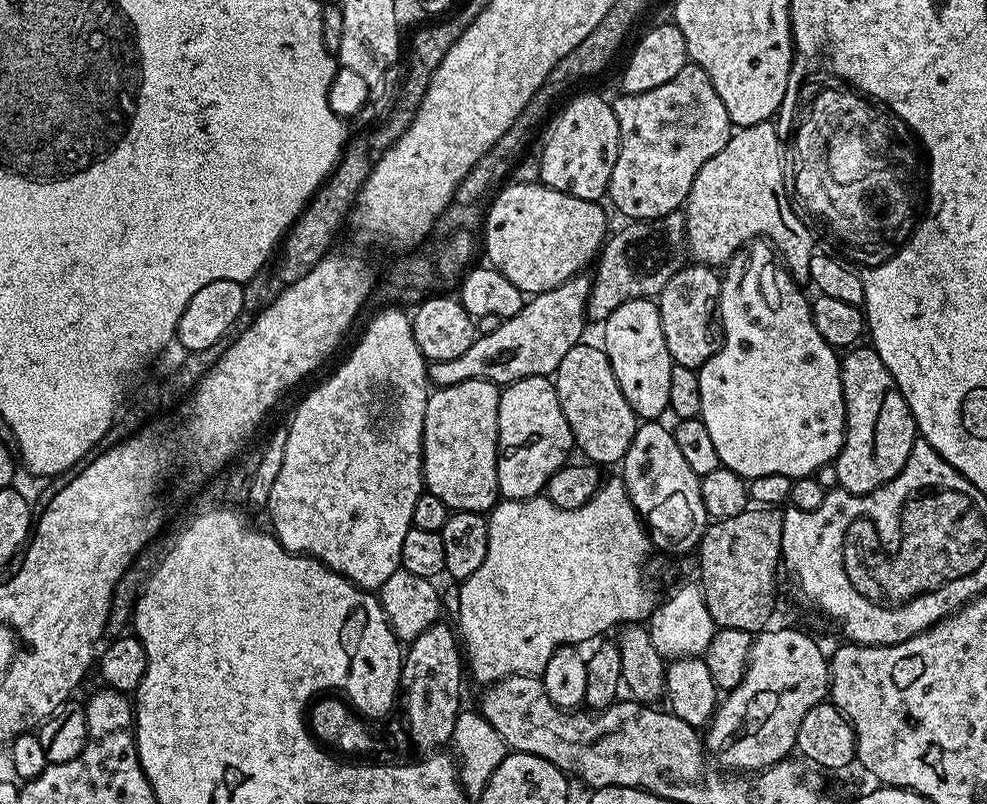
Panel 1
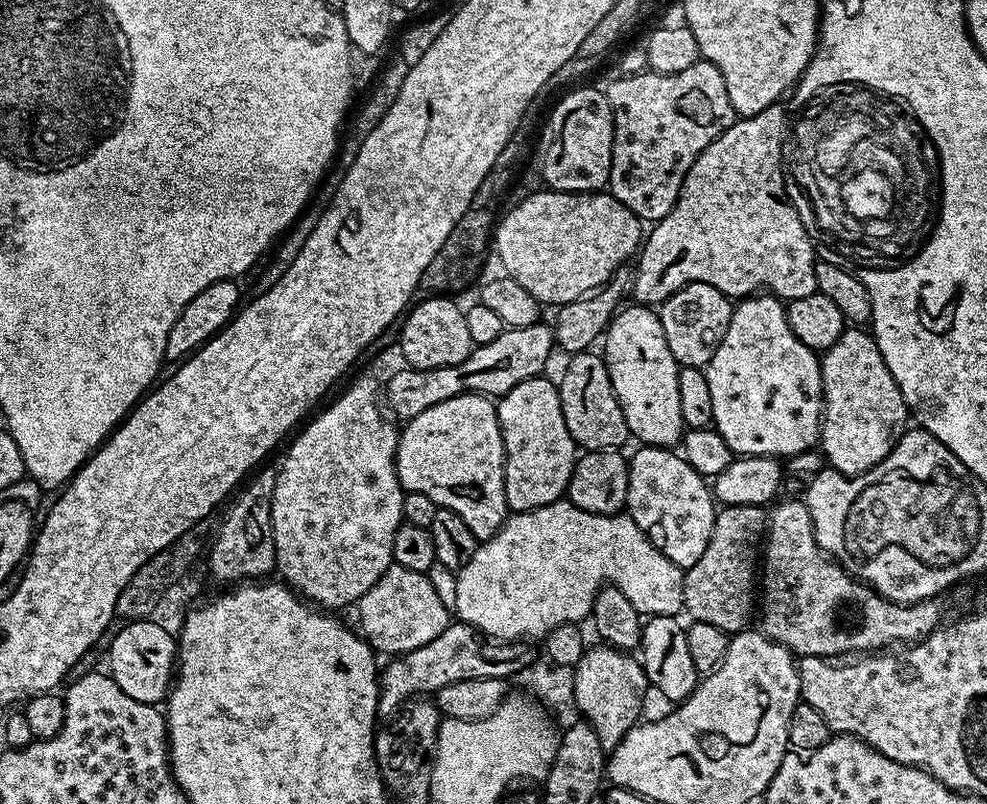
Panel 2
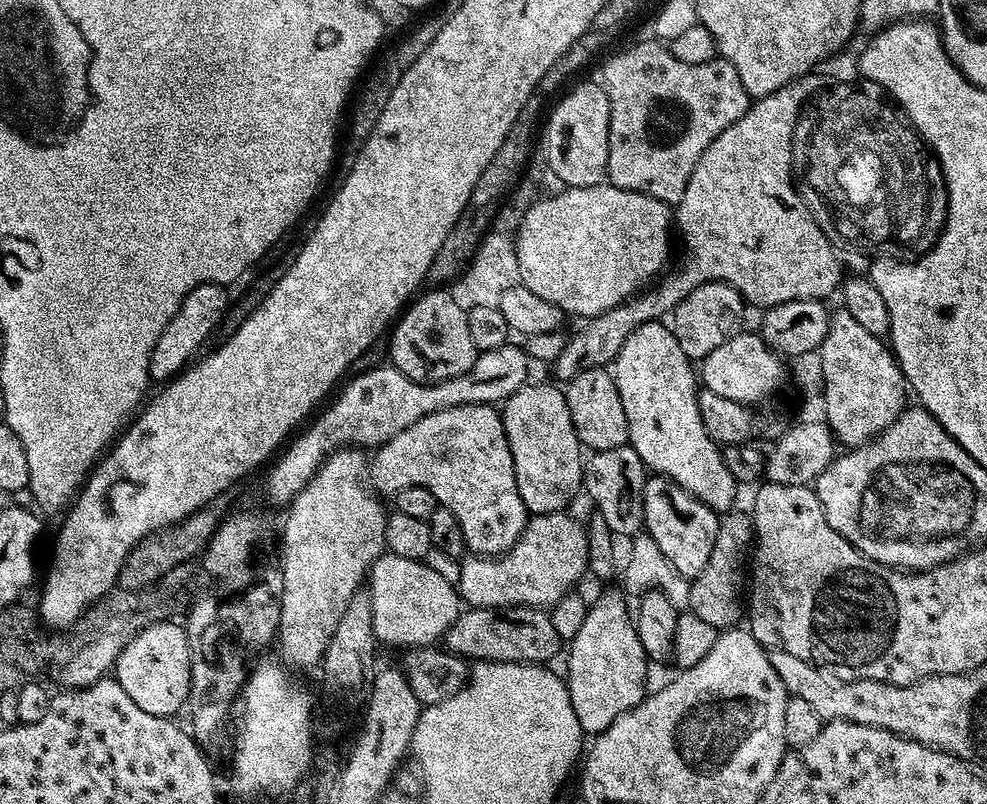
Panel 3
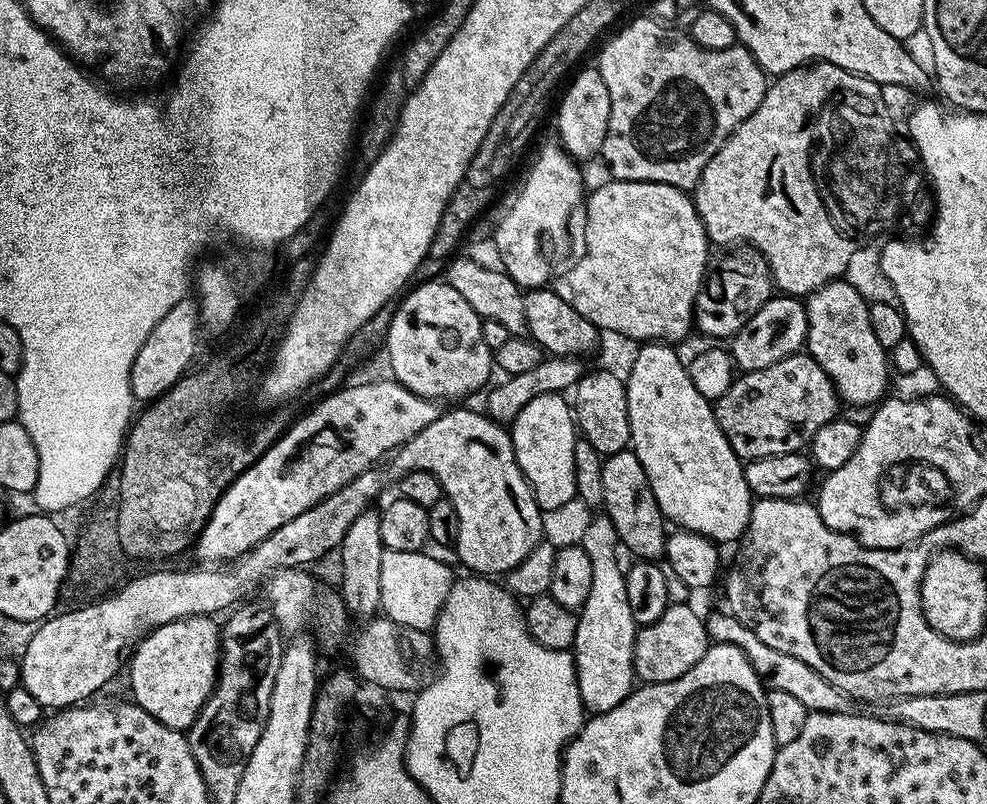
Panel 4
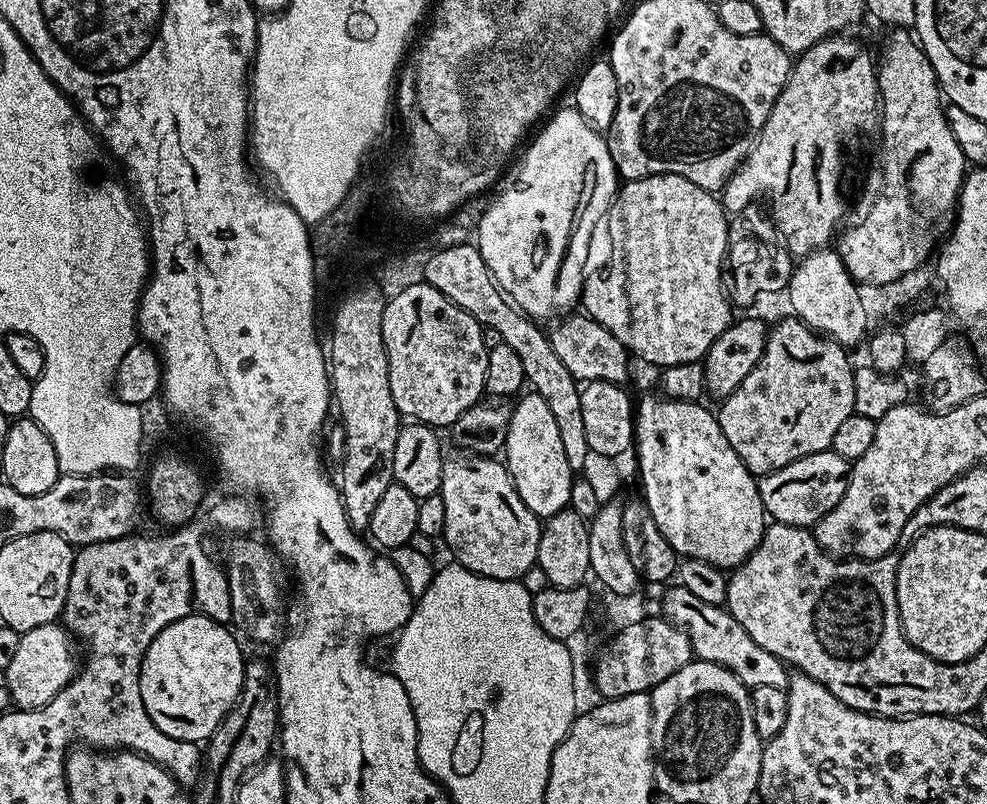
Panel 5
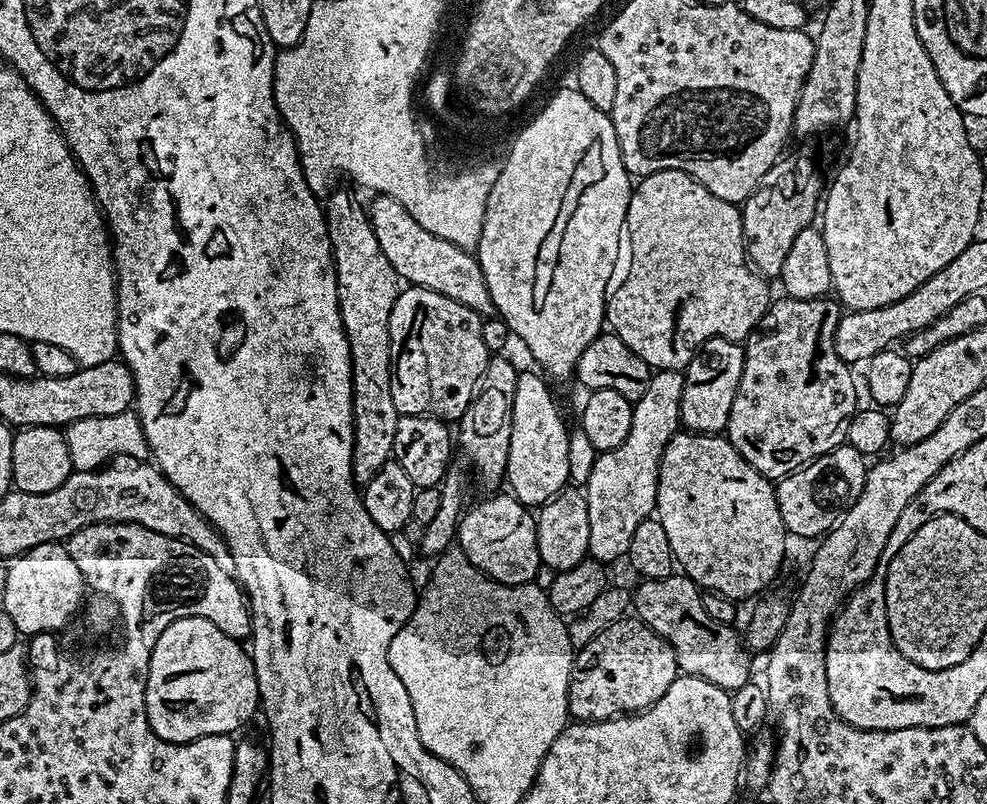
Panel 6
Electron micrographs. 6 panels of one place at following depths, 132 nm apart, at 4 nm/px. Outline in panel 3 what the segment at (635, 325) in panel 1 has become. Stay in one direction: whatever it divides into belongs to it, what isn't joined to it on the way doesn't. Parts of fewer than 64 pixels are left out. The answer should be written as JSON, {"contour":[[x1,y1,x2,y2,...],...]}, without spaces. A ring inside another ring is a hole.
{"contour":[[664,322,638,326,618,350,611,374,626,410,628,444,649,473,674,481,707,508,723,514,733,507,738,485,726,470,721,445,711,440,698,414,698,376,693,361,682,354,678,338]]}

